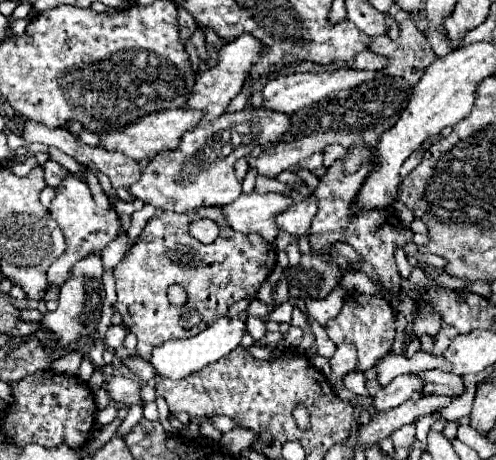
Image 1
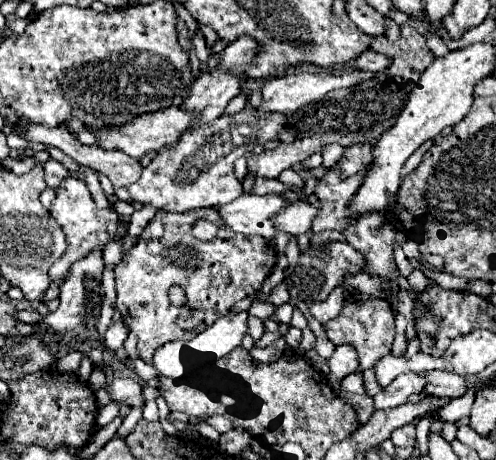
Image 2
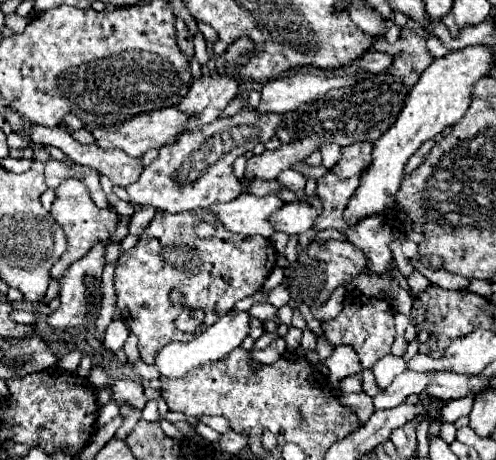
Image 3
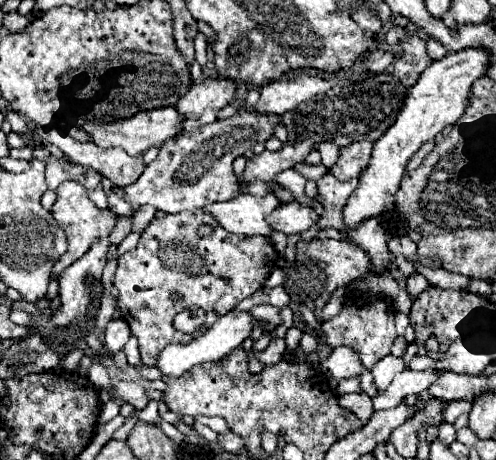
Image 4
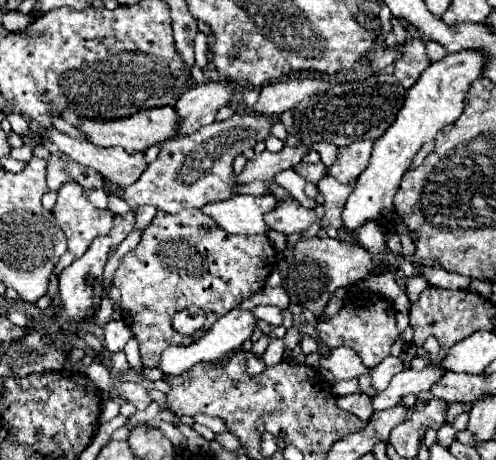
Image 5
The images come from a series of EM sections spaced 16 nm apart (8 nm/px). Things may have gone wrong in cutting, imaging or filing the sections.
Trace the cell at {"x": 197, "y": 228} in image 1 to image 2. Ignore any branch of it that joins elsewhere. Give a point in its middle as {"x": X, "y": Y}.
{"x": 205, "y": 230}

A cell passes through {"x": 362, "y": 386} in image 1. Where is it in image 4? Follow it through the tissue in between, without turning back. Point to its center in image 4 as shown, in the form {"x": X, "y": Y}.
{"x": 349, "y": 386}

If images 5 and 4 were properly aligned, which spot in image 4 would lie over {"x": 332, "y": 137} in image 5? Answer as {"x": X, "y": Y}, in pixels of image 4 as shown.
{"x": 332, "y": 137}

